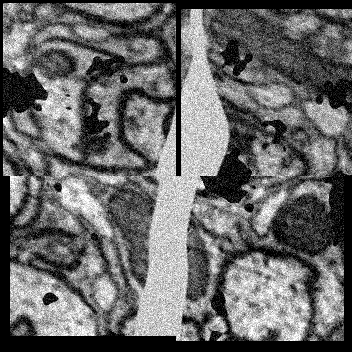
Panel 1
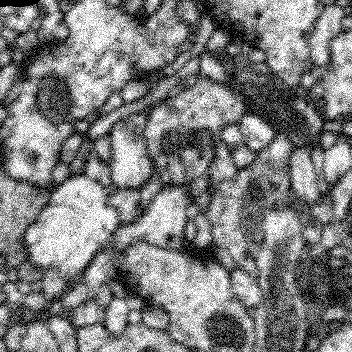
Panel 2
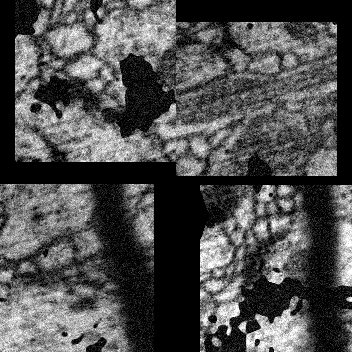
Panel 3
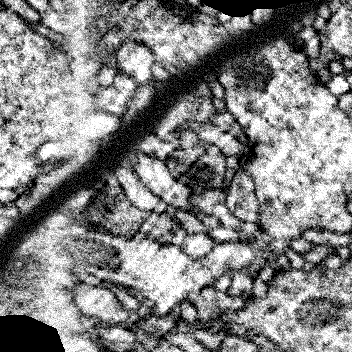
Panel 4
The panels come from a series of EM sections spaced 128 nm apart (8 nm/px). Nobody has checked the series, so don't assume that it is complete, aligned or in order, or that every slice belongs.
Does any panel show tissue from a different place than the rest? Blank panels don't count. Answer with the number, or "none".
1

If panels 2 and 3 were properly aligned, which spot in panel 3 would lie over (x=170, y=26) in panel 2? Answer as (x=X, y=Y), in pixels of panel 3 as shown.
(x=38, y=221)

